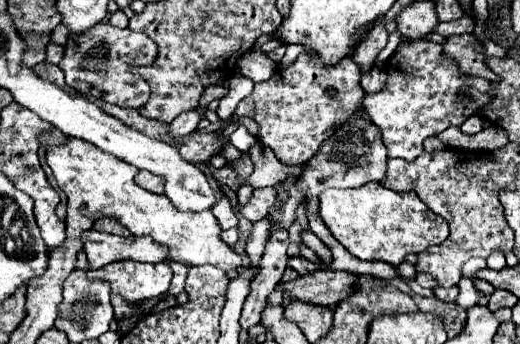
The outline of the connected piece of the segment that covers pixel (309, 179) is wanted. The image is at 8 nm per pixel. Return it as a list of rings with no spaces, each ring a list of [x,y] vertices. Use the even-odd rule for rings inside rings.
[[[364,117],[350,119],[346,125],[334,131],[320,153],[306,163],[304,175],[298,179],[298,185],[308,191],[308,209],[318,211],[318,195],[328,187],[362,187],[370,181],[382,181],[386,175],[386,147],[382,147],[380,131]]]

